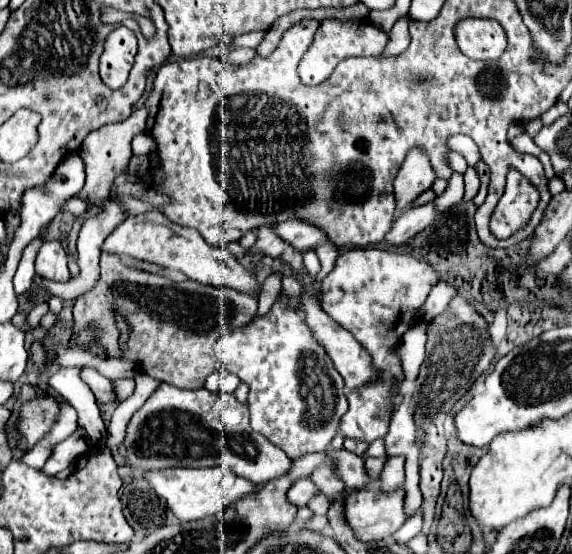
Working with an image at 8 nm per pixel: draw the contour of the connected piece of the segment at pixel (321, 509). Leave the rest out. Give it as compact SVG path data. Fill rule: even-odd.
M317 495L317 497L313 497L311 501L309 501L309 505L307 505L313 513L317 513L317 515L325 515L327 513L327 509L329 509L329 499L325 497L325 495Z

